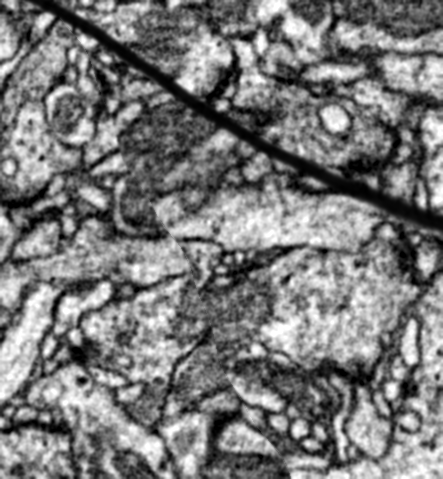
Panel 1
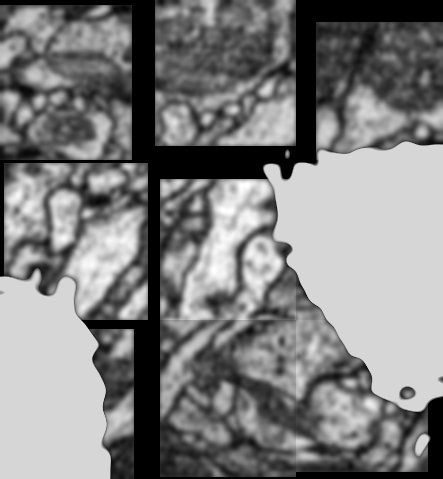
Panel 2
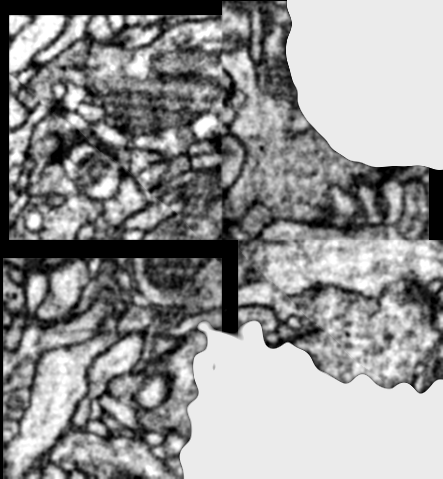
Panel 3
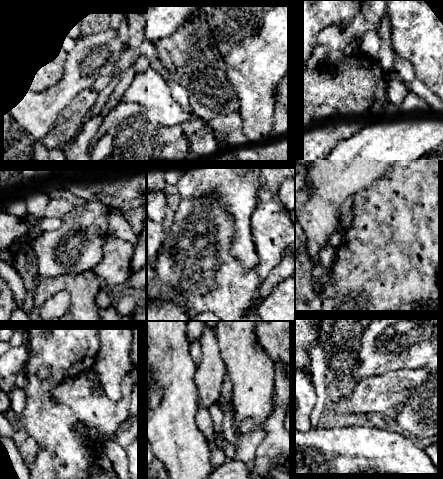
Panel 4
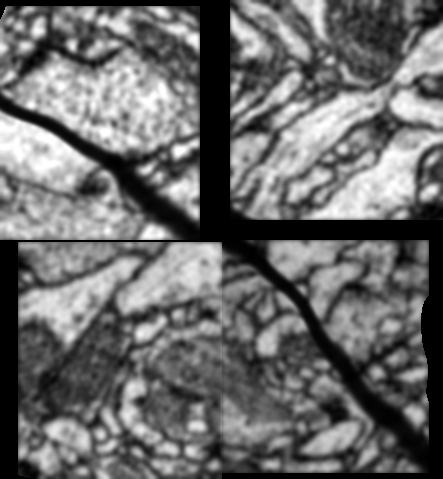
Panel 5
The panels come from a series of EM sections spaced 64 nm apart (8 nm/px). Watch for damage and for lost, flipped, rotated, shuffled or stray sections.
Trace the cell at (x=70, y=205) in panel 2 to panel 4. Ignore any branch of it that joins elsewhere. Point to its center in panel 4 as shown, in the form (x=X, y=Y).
(x=113, y=363)

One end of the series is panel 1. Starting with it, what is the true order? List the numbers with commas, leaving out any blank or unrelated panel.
1, 3, 4, 5, 2

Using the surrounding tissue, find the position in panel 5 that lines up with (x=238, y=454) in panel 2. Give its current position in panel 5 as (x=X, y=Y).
(x=290, y=24)

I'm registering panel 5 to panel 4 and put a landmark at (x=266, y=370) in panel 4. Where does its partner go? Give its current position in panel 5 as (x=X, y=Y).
(x=294, y=129)

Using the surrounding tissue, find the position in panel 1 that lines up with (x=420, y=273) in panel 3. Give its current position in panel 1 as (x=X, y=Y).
(x=397, y=228)

